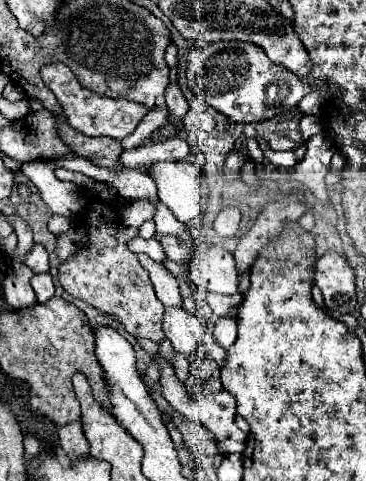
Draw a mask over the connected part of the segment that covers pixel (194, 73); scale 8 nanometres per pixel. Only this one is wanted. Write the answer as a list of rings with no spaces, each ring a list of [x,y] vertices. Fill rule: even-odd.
[[[231,40],[195,48],[189,54],[187,78],[195,96],[219,110],[231,122],[261,122],[287,114],[297,106],[297,102],[291,102],[291,72],[281,64],[273,64],[263,48],[251,42]]]

